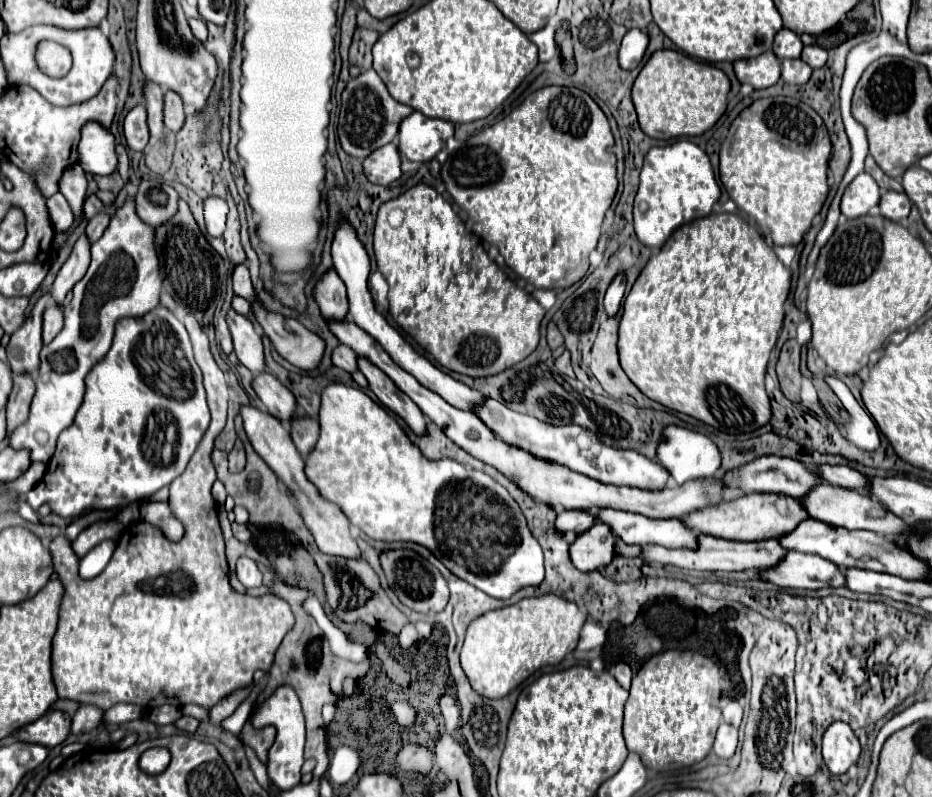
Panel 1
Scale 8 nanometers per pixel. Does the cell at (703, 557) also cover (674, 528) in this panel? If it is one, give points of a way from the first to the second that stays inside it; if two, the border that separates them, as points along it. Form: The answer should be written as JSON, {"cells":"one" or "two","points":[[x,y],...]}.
{"cells":"two","points":[[644,546],[658,545],[663,546],[664,548],[671,549],[685,548],[697,550],[699,544],[699,535]]}

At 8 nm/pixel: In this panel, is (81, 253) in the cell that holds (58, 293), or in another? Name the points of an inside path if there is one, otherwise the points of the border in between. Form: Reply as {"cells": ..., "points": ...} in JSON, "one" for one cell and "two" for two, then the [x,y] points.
{"cells":"one","points":[[72,278],[79,267]]}

